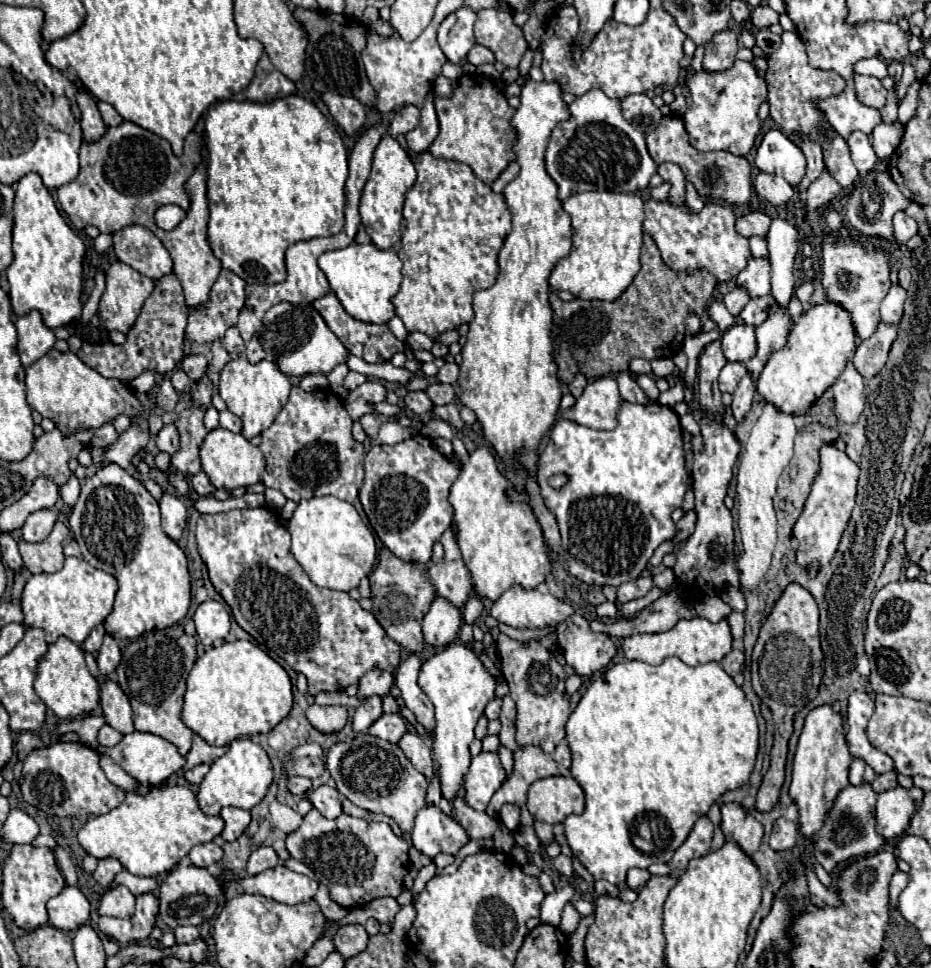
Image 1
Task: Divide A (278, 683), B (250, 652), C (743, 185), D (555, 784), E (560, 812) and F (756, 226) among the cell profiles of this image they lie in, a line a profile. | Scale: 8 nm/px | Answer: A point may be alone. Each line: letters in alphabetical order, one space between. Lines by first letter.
A B
C
D E
F

